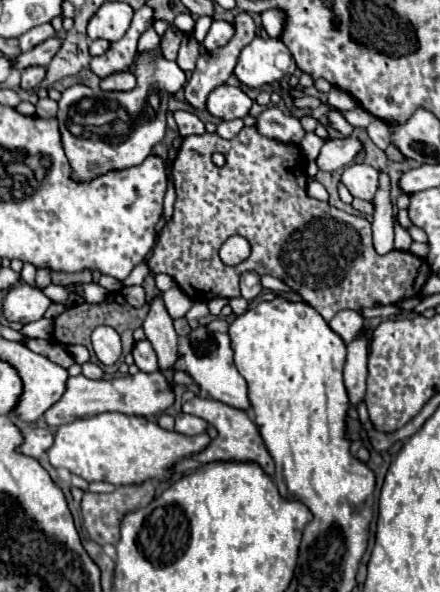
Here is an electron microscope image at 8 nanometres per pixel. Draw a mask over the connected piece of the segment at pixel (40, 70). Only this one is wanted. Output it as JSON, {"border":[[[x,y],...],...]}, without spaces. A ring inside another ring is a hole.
{"border":[[[28,67],[22,71],[22,83],[20,83],[20,89],[22,91],[32,91],[40,85],[40,81],[44,79],[46,75],[46,69],[44,67]]]}

